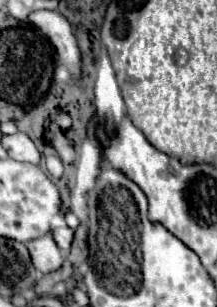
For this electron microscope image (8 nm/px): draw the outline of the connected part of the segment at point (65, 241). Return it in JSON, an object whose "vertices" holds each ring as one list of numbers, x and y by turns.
{"vertices":[[67,225,53,231,53,239,55,239,55,243,59,245,59,249,61,249,63,255,69,253,69,247,71,247,71,241,73,241,73,233,75,233,75,231,73,231,71,227,67,227]]}

